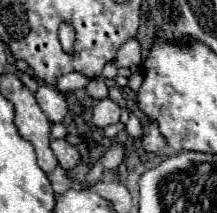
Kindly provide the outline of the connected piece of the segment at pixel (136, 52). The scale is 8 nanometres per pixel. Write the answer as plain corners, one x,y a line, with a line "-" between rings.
130,38
126,44
120,46
120,50
118,50
116,58
114,58
114,64
116,64
118,68
120,68
120,66
130,68
132,72
140,68
140,64
142,64
142,62
140,62
140,44
138,44
136,38

